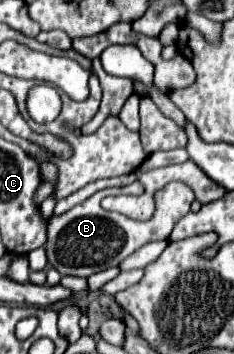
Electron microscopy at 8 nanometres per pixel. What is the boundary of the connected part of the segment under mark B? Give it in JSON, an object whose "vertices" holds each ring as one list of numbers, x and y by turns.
{"vertices":[[134,181,126,187,112,187,112,189,102,189,98,193,94,193,90,199,86,199,84,203,72,207,70,211,66,211,64,215,54,215,48,223,48,239,46,239,46,253,48,253,48,265,54,267,60,275,78,275,78,277,90,277,98,271,110,269,120,265,130,253,134,253,136,249,140,249,142,245,150,243,150,241,160,241,160,239,168,239,172,227,190,211,190,203,194,201,194,193,190,187,186,187,184,183,168,183,162,189,158,189,154,193,154,201,156,201,156,209,152,219,148,221,134,221,130,217,118,215,118,213,110,213,104,211,100,207,100,199,104,199,106,195,140,195,144,193,142,183]]}

